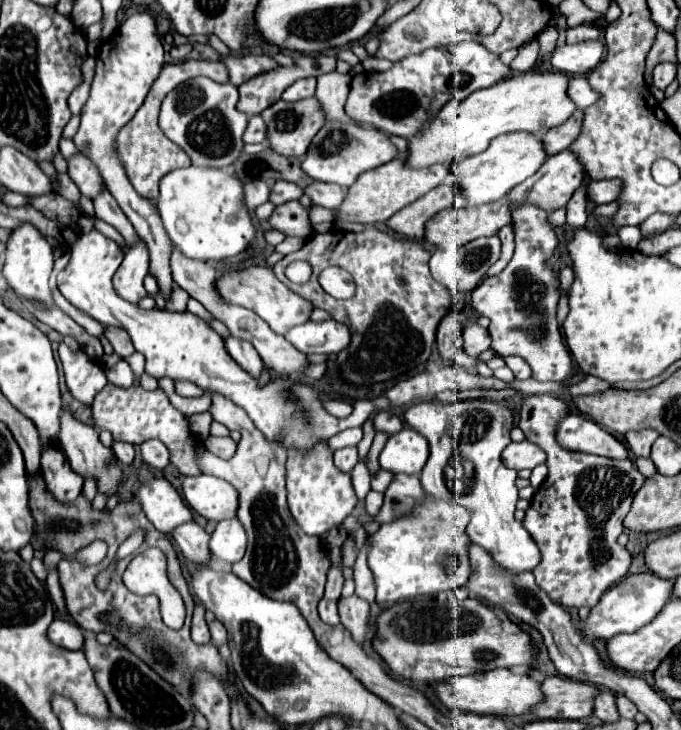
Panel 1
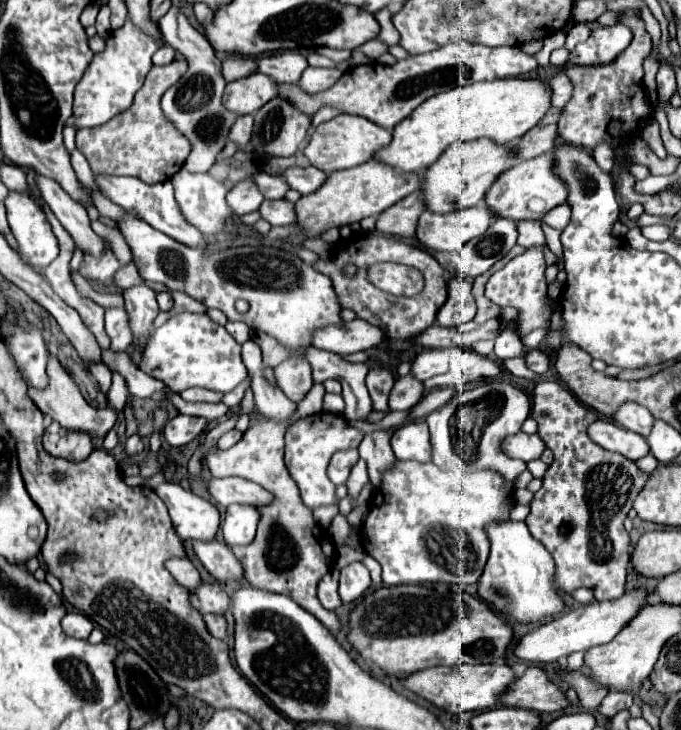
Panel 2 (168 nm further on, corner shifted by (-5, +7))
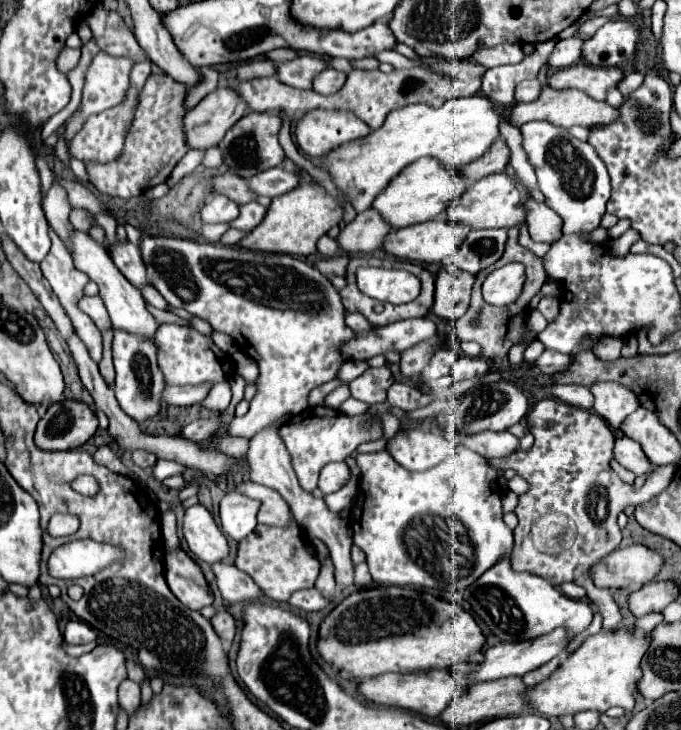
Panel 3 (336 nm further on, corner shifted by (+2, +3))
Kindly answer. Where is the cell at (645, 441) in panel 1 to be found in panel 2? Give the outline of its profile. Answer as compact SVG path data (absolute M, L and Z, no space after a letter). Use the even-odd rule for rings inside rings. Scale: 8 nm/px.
M625 402L621 404L615 414L613 414L613 420L627 428L627 430L633 430L641 436L649 436L651 432L651 426L653 426L653 416L647 412L647 408L641 408L641 404L637 402Z

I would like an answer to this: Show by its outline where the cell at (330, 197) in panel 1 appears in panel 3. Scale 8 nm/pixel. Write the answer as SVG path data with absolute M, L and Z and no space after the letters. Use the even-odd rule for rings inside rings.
M284 166L278 168L270 168L266 172L260 172L258 176L250 178L250 188L260 194L260 196L282 196L290 190L294 190L296 186L300 186L302 178L294 172L288 172Z

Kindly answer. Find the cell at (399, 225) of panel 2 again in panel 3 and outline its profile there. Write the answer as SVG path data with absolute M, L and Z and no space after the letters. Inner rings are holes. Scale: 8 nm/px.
M374 208L362 212L356 216L354 222L346 224L342 232L338 234L336 242L340 244L342 252L362 252L362 254L372 254L378 252L384 244L386 234L392 228L382 220L380 212Z

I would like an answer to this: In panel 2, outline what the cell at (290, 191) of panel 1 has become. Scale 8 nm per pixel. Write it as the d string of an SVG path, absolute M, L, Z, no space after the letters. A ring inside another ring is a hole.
M255 172L253 182L257 184L257 188L261 190L261 194L267 200L283 198L285 192L289 190L289 186L285 184L285 180L281 180L281 176L271 176L271 174L265 174L265 172Z

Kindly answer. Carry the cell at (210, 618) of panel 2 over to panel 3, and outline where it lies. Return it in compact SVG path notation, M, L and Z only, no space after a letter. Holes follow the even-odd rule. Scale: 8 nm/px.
M222 608L210 622L212 622L216 634L220 636L220 640L224 640L224 642L228 642L228 644L234 640L234 634L236 634L236 622L234 622L234 618L232 618L224 608Z

